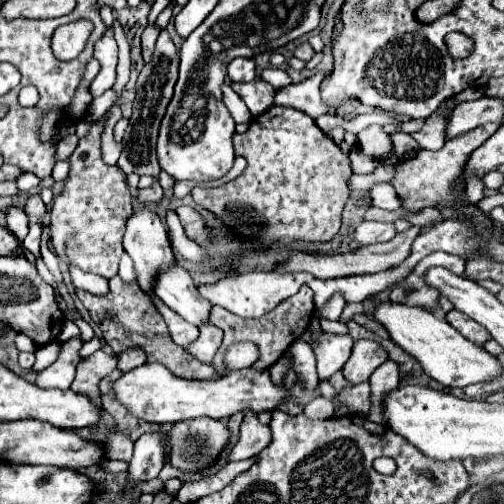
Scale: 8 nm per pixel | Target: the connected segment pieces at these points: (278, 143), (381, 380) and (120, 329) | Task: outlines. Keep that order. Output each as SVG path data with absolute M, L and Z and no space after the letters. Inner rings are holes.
M273 105L255 117L245 133L233 135L233 147L235 155L247 159L245 171L221 187L195 187L191 195L201 207L219 215L229 227L253 237L253 247L259 247L259 241L265 247L273 241L289 239L329 241L341 229L341 211L351 195L347 185L351 177L349 155L337 143L333 143L309 115L297 109Z
M385 361L373 375L371 375L371 411L369 419L375 423L383 423L381 417L381 399L387 391L395 389L399 385L399 363L395 361Z
M117 275L117 277L109 279L109 289L111 289L109 297L97 297L97 295L91 295L89 291L83 291L83 289L77 289L75 293L81 299L83 307L89 311L91 319L103 331L103 339L105 339L105 343L111 345L115 355L121 353L125 347L141 347L141 349L145 349L149 363L161 363L177 377L201 379L201 381L217 379L217 371L211 365L195 361L193 357L189 357L189 353L185 353L179 345L173 343L161 313L157 313L155 305L151 303L151 297L147 293L143 293L139 289L139 285L123 283L121 277Z

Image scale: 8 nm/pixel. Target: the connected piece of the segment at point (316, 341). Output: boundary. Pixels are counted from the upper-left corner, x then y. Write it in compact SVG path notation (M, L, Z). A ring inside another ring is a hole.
M327 331L311 333L311 347L317 359L317 375L319 379L329 379L333 373L341 371L345 361L351 355L353 339L351 335L335 335Z

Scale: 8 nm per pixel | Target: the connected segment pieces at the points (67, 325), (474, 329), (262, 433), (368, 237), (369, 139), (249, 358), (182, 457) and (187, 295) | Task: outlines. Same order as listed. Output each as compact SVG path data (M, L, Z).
M65 319L63 321L63 327L61 327L61 333L59 333L59 341L67 341L69 337L77 337L77 335L81 335L79 333L79 327L73 323L73 321L69 321L69 319Z
M457 309L449 311L449 313L445 315L445 319L447 319L463 337L467 337L469 341L473 341L473 343L477 343L477 345L483 345L487 339L491 339L489 331L487 331L483 325L479 325L477 321L463 315L463 313L457 311Z
M245 411L241 431L239 431L239 439L231 447L227 459L229 461L241 461L241 459L255 457L255 453L259 453L265 445L269 445L269 427L259 423L257 413Z
M363 221L355 229L355 239L359 245L371 245L371 243L383 243L397 235L393 223L381 223L381 221Z
M369 125L357 135L359 147L363 153L379 159L381 155L387 155L393 151L393 139L389 133L383 131L381 125Z
M235 343L229 347L225 355L225 363L233 369L245 369L245 367L251 367L253 361L257 361L257 357L259 353L253 343Z
M197 417L193 421L179 421L169 433L169 459L183 471L199 471L217 457L227 437L227 427L217 419Z
M171 265L167 269L167 273L161 273L155 279L153 291L175 311L179 313L183 319L187 319L193 325L201 325L203 321L209 319L209 303L205 299L201 299L201 295L197 293L191 275L179 267L179 265Z

